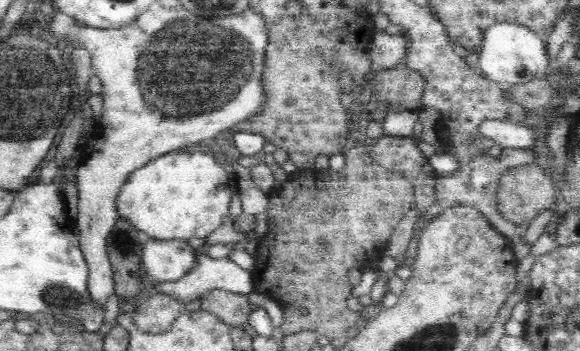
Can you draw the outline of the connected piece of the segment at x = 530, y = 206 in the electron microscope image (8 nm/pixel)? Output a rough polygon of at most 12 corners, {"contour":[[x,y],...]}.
{"contour":[[532,163],[495,188],[498,211],[516,226],[554,210],[552,179]]}

